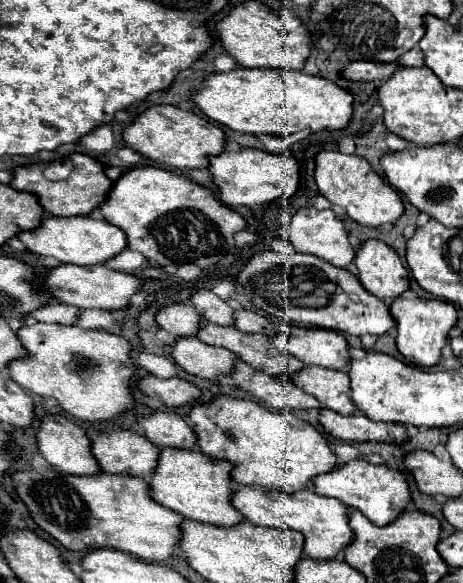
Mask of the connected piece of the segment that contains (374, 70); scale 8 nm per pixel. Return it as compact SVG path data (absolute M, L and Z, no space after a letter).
M351 61L341 75L349 81L381 81L393 75L397 63L381 63L381 61Z

